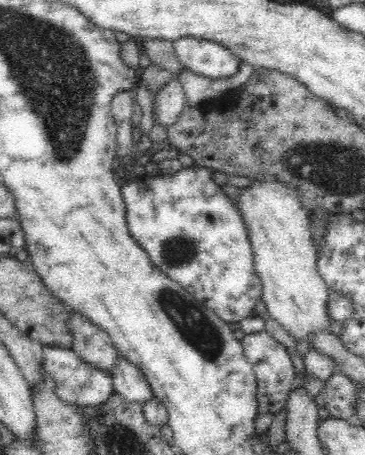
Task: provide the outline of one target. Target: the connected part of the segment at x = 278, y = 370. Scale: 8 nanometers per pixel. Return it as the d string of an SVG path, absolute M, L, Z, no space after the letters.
M265 330L245 336L240 340L243 346L243 353L254 370L257 385L257 414L276 414L286 407L288 394L295 383L296 370L292 364L292 358L286 351L282 340L270 336Z

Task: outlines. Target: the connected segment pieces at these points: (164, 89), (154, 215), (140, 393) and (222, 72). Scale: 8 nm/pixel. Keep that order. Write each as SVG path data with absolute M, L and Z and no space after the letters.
M179 78L169 80L154 94L154 114L158 122L164 126L172 126L185 107L185 94Z
M196 164L178 170L176 174L144 174L134 178L130 182L120 186L122 191L122 199L126 205L126 221L131 236L142 246L142 249L149 255L151 264L160 270L165 276L168 276L172 281L180 284L183 289L186 289L189 294L193 295L198 301L204 301L206 308L212 310L224 322L239 322L246 317L256 315L255 306L257 301L262 296L262 282L258 279L256 271L254 271L254 258L252 253L252 244L248 239L248 231L246 231L243 218L240 216L239 210L236 208L235 202L231 196L226 195L220 185L218 185L209 169L198 166Z
M118 357L112 368L113 392L126 402L142 403L150 400L153 392L144 374L126 357Z
M185 37L177 39L173 45L178 60L194 74L216 80L230 78L240 68L241 60L217 42Z

